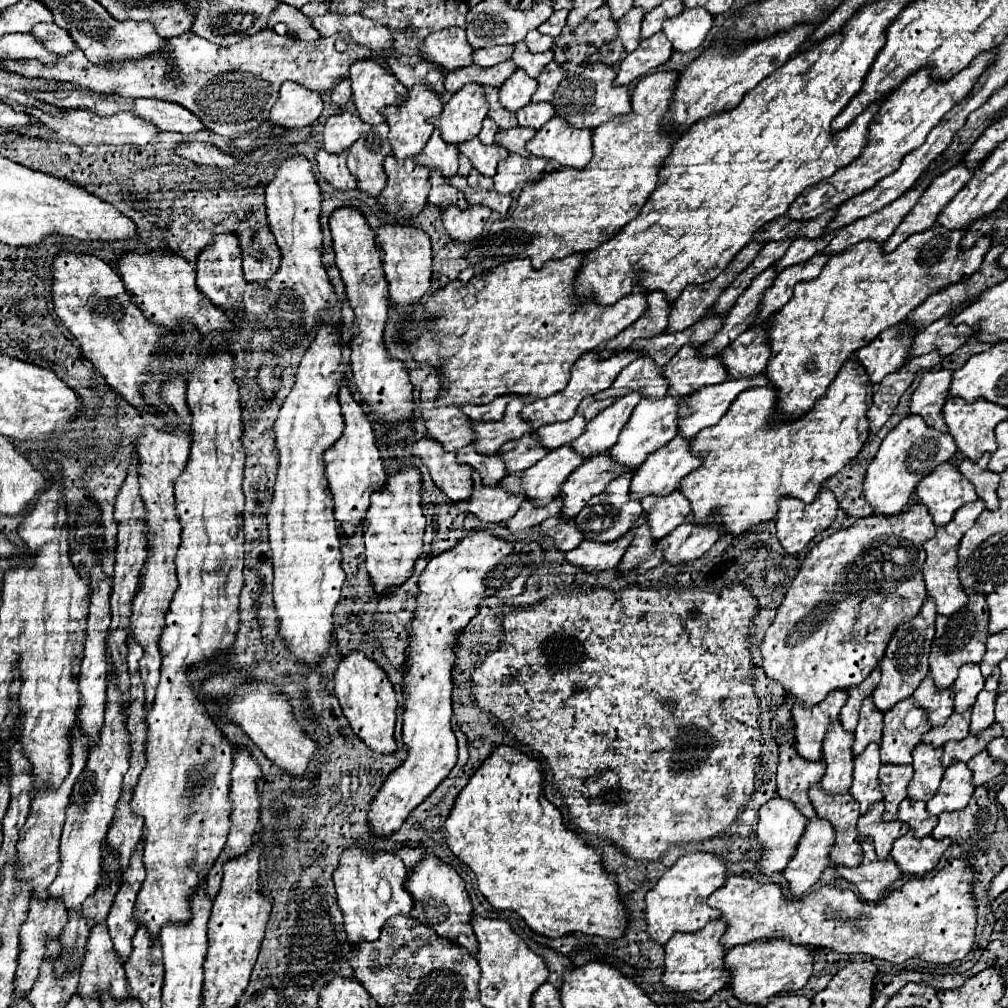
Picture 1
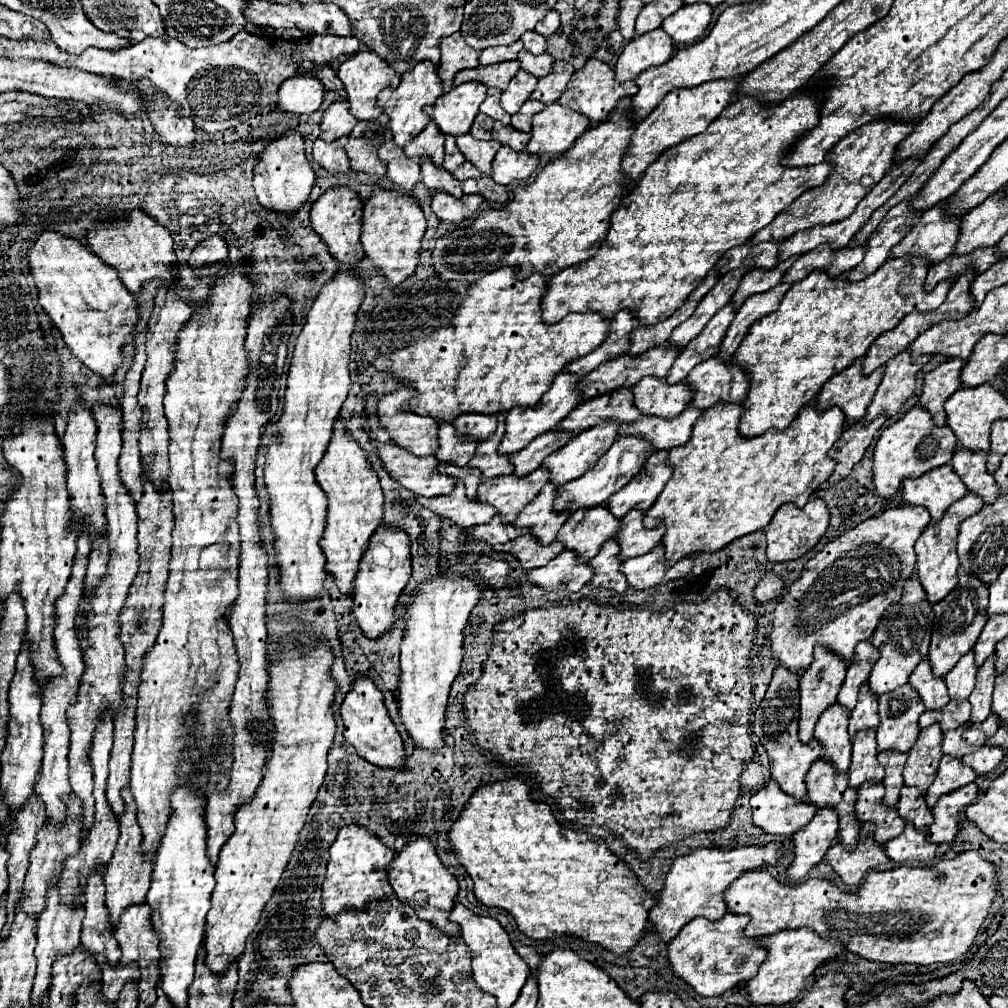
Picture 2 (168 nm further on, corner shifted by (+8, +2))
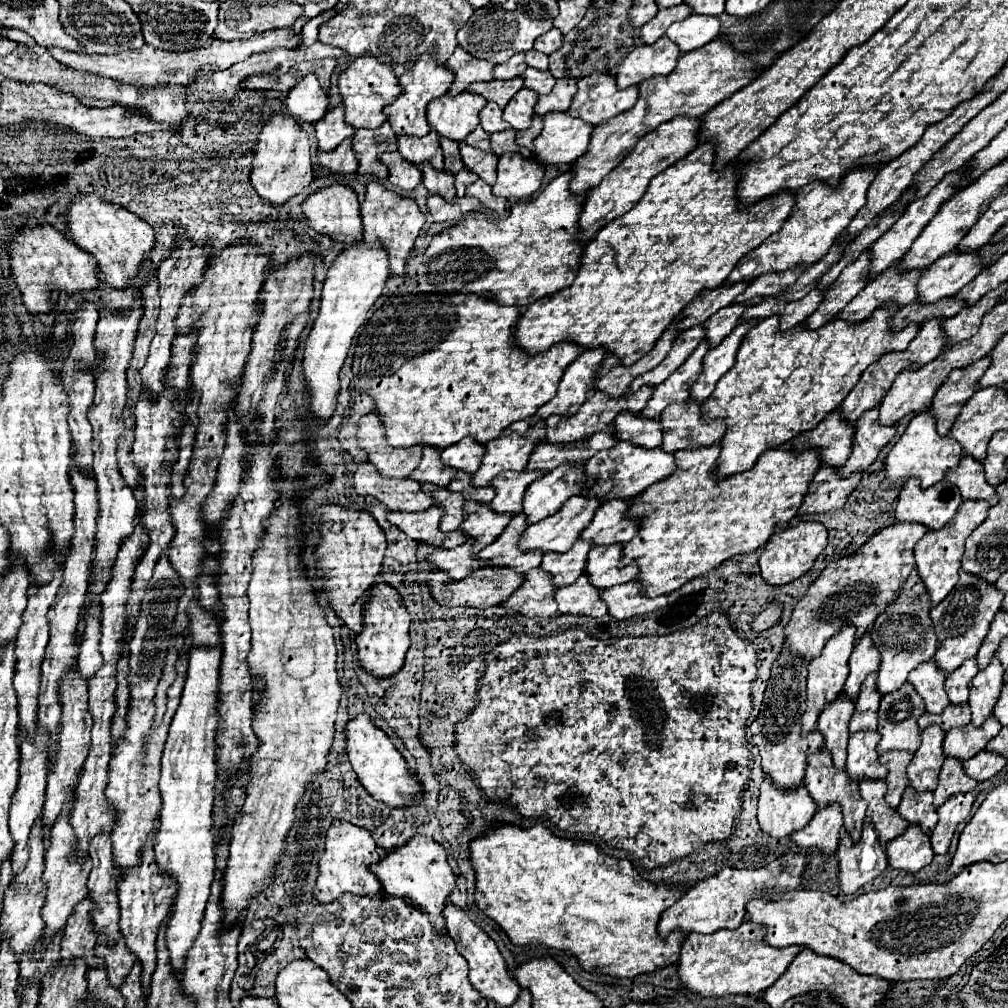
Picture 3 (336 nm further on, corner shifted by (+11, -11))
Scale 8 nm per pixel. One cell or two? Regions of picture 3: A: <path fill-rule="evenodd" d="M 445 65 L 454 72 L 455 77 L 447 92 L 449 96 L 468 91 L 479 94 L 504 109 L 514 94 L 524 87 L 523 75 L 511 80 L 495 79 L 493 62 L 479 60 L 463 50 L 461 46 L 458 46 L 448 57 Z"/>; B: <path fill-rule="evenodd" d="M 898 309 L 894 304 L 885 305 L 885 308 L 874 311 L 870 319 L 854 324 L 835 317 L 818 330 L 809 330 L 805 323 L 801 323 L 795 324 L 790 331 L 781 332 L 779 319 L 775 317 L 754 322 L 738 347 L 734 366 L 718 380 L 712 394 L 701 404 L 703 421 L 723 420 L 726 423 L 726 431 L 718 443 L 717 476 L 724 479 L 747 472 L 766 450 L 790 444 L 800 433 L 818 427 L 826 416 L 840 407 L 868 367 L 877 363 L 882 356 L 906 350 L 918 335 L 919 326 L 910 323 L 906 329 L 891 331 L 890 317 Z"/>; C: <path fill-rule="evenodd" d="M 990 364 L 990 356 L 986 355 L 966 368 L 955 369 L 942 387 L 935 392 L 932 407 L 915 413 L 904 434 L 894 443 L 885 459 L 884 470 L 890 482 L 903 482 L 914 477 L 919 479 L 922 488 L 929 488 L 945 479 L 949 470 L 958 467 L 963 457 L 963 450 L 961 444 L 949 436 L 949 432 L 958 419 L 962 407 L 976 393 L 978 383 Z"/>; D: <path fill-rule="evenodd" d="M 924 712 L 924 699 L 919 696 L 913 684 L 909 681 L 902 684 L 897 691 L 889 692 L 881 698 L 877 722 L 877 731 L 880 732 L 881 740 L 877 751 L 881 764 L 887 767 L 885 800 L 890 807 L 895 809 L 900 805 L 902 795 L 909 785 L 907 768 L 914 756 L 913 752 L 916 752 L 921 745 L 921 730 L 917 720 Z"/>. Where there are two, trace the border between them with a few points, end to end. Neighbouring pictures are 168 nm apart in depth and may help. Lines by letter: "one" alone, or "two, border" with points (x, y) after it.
A: two, border (494, 79), (474, 82), (467, 90)
B: one
C: two, border (929, 408), (936, 419), (936, 430), (942, 435), (948, 435)
D: two, border (879, 753), (892, 749), (904, 749), (912, 753)

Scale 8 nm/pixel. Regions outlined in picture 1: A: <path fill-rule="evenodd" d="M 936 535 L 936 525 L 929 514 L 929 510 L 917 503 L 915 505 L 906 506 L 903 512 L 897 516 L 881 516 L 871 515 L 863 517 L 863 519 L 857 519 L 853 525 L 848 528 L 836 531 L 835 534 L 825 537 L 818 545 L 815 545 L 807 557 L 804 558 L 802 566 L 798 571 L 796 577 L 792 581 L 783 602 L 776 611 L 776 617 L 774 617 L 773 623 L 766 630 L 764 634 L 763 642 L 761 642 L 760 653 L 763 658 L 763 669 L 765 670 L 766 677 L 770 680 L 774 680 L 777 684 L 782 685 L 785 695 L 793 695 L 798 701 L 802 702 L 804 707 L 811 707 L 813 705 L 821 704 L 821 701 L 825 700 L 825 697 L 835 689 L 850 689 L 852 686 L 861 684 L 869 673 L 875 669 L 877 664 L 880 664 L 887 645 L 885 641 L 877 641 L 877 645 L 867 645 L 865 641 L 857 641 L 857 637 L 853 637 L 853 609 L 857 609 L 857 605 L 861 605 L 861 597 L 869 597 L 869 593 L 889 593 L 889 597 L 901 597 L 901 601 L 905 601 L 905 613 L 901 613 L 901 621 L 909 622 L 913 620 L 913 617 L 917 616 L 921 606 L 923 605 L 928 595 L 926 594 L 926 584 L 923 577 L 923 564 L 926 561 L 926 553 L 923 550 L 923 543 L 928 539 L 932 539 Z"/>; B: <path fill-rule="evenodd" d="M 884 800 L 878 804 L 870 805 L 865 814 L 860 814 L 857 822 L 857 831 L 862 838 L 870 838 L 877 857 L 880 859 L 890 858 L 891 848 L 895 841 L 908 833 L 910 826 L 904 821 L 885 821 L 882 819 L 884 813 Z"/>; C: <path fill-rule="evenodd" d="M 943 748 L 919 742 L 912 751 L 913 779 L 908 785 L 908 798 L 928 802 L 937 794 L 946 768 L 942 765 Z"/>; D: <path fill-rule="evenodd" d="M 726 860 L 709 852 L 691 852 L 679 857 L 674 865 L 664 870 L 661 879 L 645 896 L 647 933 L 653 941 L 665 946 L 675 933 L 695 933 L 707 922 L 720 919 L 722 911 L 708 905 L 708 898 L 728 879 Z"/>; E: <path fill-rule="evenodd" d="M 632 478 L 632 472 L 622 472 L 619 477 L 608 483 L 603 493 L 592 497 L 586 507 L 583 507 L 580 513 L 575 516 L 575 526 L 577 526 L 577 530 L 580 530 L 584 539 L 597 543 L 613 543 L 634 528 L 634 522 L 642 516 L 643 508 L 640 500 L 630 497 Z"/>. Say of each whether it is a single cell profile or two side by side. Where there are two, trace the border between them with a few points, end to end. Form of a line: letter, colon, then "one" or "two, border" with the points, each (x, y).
A: one
B: one
C: one
D: one
E: one

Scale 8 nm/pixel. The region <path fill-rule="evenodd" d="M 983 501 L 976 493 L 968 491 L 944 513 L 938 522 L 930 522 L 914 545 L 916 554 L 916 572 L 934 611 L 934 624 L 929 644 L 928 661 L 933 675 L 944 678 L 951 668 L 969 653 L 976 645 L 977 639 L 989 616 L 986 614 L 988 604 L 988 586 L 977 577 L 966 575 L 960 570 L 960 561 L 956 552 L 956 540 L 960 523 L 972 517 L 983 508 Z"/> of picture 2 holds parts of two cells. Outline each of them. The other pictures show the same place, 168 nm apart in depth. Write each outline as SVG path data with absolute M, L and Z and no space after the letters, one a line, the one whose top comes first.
M968 491L964 498L959 499L953 506L944 513L944 518L938 522L930 522L930 525L923 531L923 534L914 545L916 554L916 572L918 579L926 593L929 604L936 605L951 593L958 585L958 570L960 561L956 552L956 540L959 533L960 523L972 517L983 508L983 501L976 493Z
M959 569L957 587L948 593L942 601L932 605L934 624L928 661L931 664L933 675L944 678L951 668L963 658L963 655L974 648L989 619L986 614L988 597L988 586L985 583L982 583L977 577L966 575L965 571Z

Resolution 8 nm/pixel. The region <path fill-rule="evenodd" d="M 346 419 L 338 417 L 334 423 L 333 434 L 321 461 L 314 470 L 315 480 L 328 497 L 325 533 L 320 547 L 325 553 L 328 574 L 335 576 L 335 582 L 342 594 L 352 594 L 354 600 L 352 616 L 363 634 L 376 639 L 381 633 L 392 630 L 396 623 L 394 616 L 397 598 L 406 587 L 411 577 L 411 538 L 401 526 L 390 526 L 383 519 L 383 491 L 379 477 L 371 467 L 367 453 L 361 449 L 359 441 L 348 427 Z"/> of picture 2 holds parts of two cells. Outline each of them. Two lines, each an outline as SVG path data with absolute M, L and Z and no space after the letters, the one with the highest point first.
M338 417L333 434L321 461L314 470L315 480L328 497L325 533L320 547L325 553L328 574L335 576L335 582L342 594L354 592L354 577L359 560L368 547L372 533L383 519L383 491L379 477L371 467L367 453L348 427L346 419Z
M381 522L372 533L359 560L359 566L354 577L354 592L352 592L354 606L352 616L363 634L370 639L376 639L381 633L392 630L396 623L394 616L397 598L406 587L411 577L411 538L401 526L390 526Z

